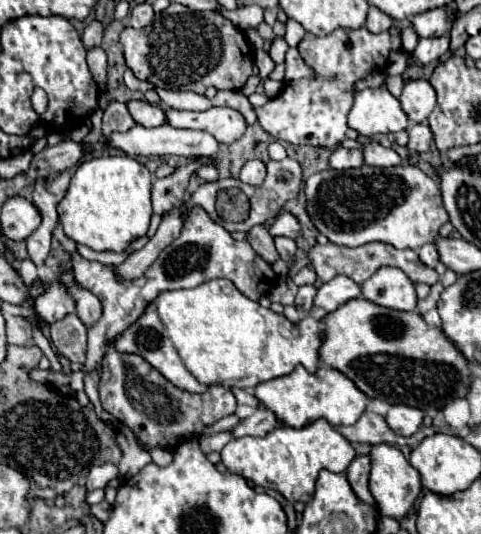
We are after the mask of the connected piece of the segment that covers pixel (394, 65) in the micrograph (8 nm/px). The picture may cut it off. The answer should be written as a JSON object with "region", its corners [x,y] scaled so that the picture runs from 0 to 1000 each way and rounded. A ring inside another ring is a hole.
{"region":[[[817,94],[809,101],[809,120],[800,127],[800,139],[813,139],[813,142],[834,142],[846,124],[850,124],[850,109],[854,101],[850,97],[838,97],[838,94]]]}

